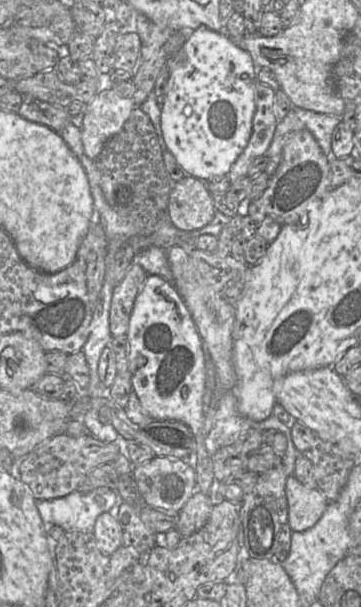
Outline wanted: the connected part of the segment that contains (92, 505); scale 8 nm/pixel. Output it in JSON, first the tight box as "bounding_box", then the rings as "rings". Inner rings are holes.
{"bounding_box":[36,487,120,533],"rings":[[[101,487],[88,493],[75,490],[64,497],[36,500],[36,507],[44,523],[58,525],[65,532],[93,533],[96,519],[103,512],[109,512],[116,518],[116,510],[118,510],[120,499],[116,490]],[[96,497],[101,497],[104,505],[98,504]]]}

